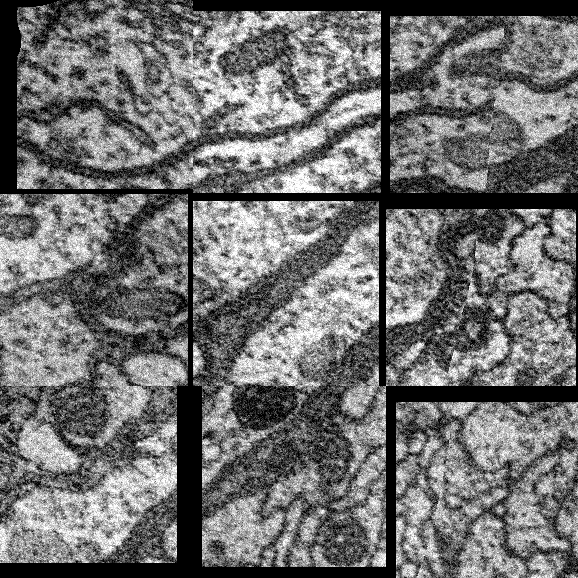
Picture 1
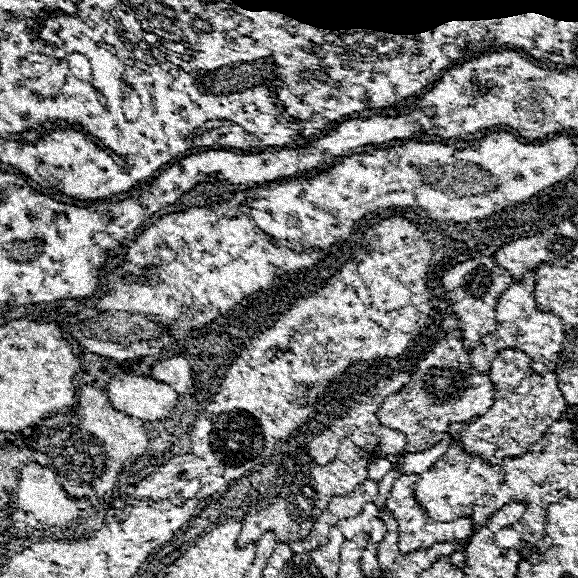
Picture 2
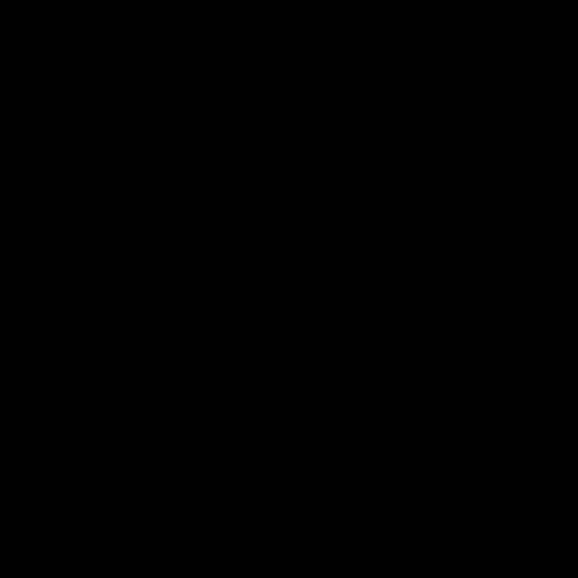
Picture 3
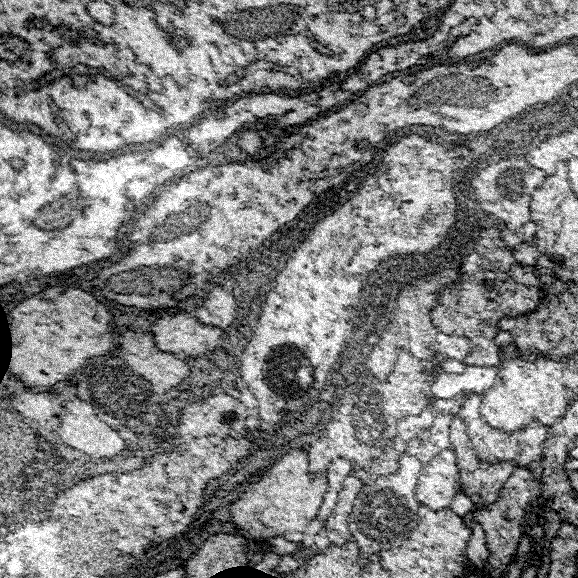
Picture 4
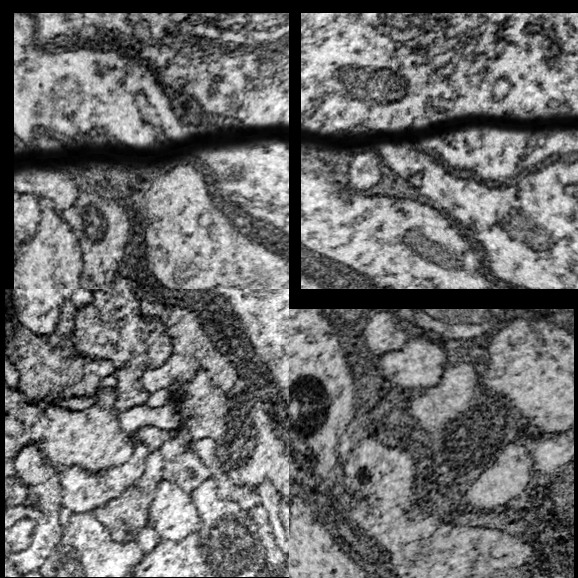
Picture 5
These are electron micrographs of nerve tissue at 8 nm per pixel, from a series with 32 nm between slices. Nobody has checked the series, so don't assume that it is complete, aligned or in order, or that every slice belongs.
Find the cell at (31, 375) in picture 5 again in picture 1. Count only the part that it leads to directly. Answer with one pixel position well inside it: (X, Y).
(543, 348)

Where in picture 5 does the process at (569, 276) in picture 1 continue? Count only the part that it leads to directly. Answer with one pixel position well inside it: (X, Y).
(46, 286)

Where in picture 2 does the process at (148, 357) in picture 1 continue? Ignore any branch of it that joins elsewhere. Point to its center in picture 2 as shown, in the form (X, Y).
(134, 394)

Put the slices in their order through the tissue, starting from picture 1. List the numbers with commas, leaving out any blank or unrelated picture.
1, 2, 4, 5

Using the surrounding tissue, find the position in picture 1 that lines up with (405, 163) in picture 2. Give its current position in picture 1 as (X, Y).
(413, 137)

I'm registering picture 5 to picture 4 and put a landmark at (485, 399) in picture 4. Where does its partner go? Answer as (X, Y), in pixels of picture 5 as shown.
(126, 439)

